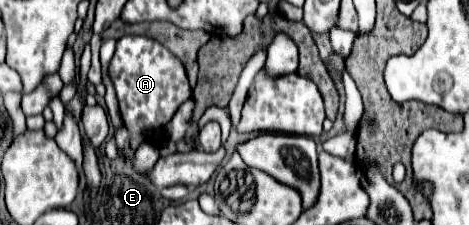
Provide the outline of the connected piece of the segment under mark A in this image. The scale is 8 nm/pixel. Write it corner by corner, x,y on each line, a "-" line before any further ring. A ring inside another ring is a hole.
147,36
119,38
109,74
115,82
121,116
127,130
131,132
133,148
143,142
143,130
161,130
167,122
171,122
177,108
191,98
191,86
183,62
163,44

